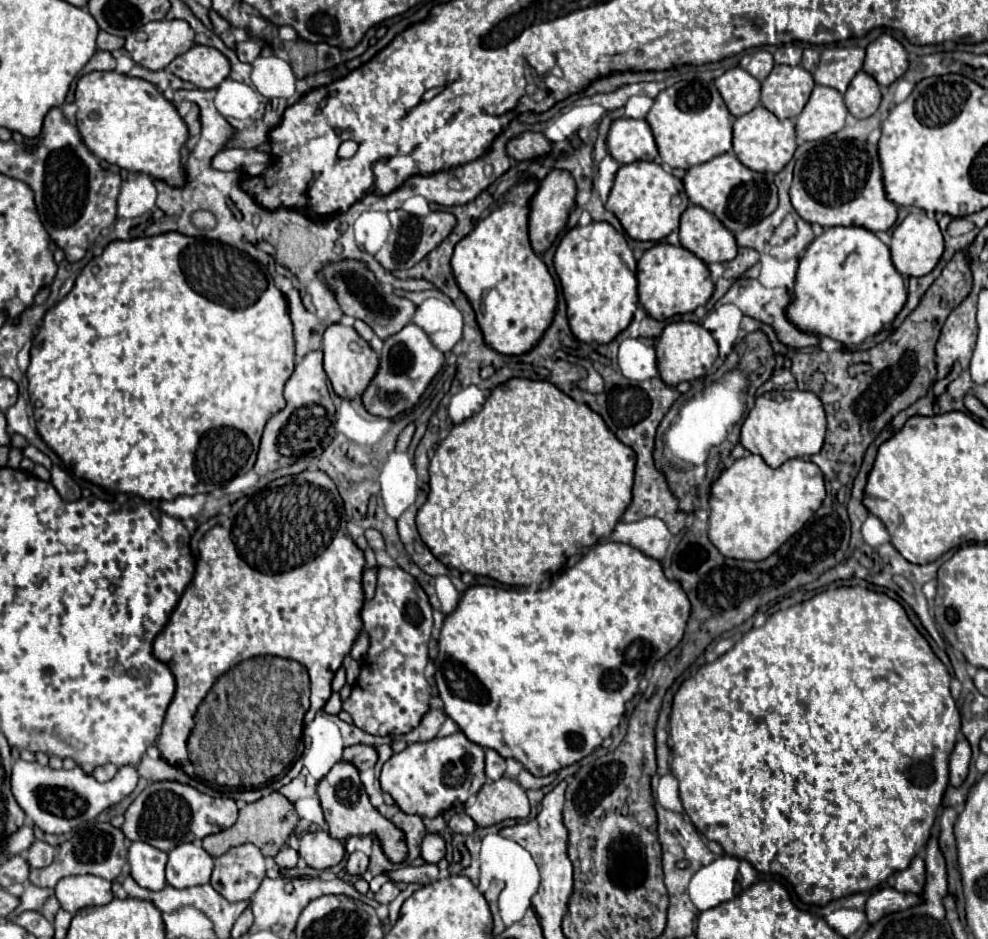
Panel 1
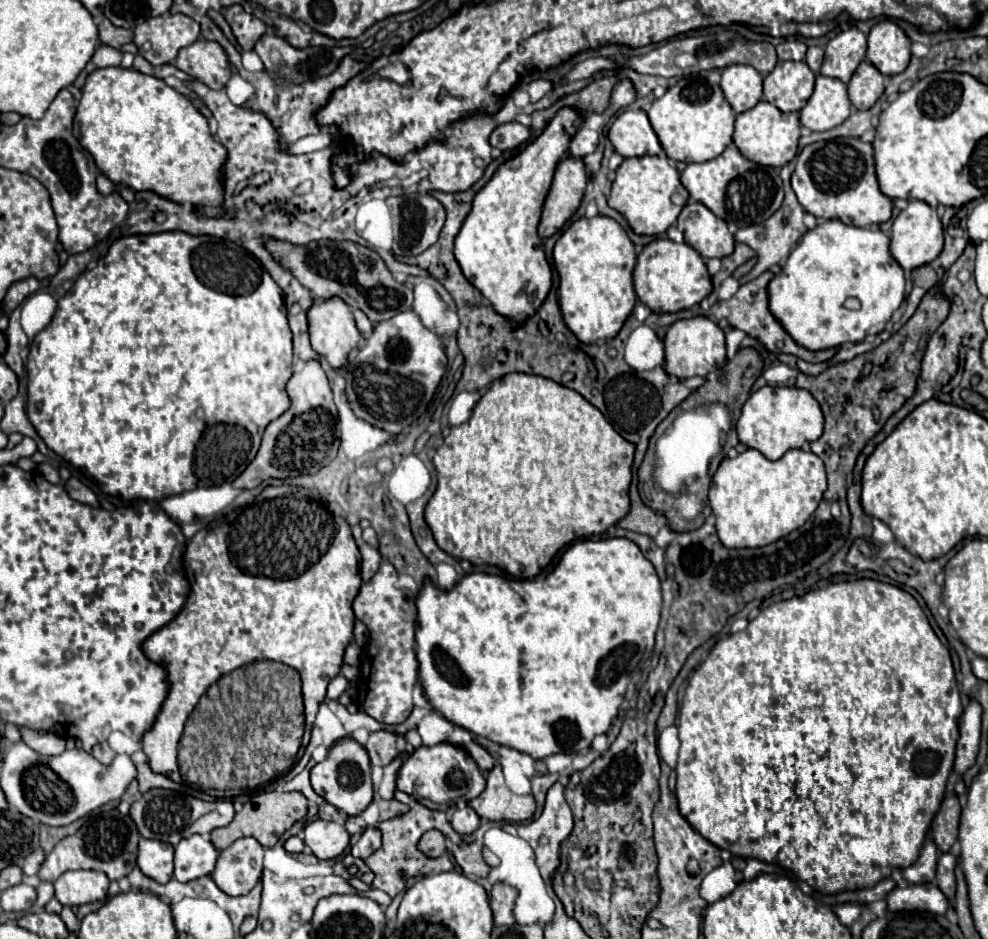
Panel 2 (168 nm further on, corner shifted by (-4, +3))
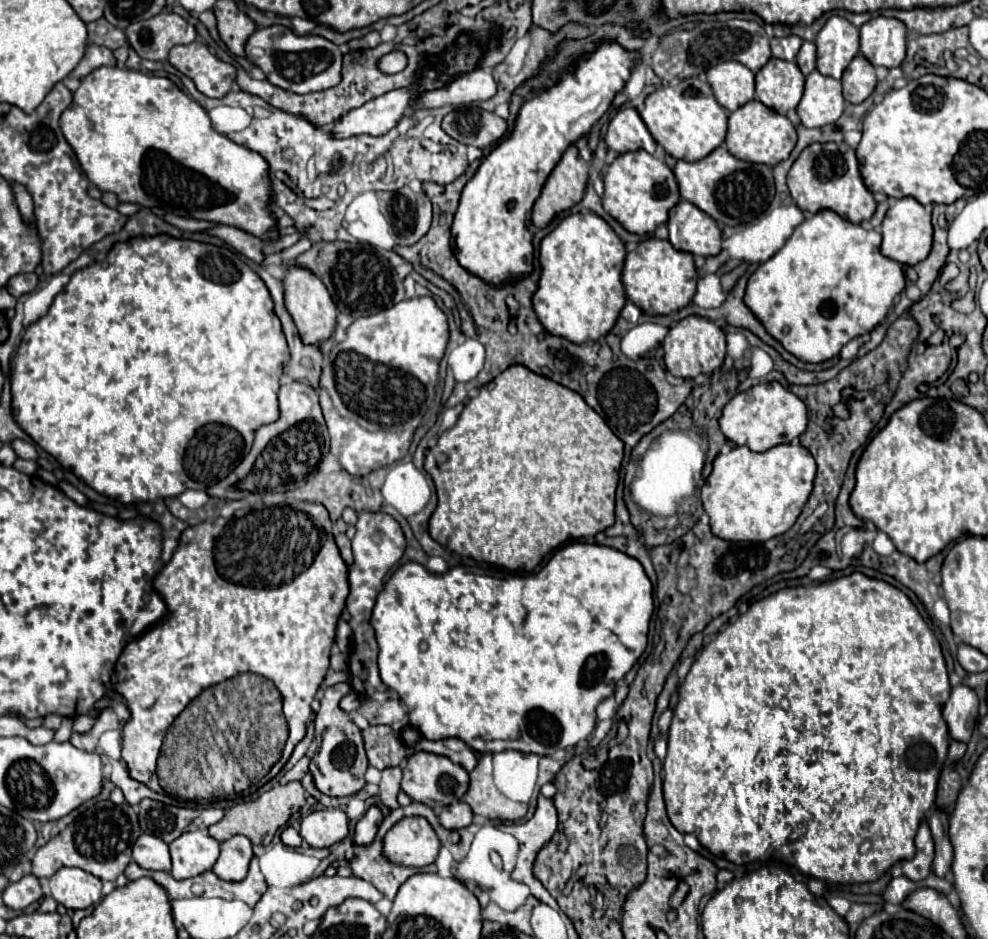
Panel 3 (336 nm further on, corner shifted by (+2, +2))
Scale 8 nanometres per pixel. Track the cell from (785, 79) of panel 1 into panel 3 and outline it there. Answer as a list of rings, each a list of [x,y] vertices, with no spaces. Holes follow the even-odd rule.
[[[772,57],[756,73],[756,97],[766,107],[786,115],[800,103],[804,89],[804,75],[794,61]]]

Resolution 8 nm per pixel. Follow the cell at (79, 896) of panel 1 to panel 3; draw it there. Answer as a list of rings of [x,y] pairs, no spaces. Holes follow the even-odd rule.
[[[62,867],[50,877],[50,893],[66,909],[86,909],[102,899],[102,881],[78,867]]]

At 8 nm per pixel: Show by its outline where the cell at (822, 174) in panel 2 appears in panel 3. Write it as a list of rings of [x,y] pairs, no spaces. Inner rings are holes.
[[[814,143],[806,147],[788,173],[788,189],[794,203],[806,213],[832,209],[852,223],[862,223],[876,211],[876,201],[862,183],[856,153],[846,143]]]

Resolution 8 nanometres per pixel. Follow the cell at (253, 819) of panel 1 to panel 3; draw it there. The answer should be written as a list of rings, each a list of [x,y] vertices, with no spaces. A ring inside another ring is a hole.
[[[290,781],[286,785],[276,785],[270,791],[262,793],[258,799],[254,801],[246,801],[246,803],[238,803],[234,807],[230,807],[224,815],[222,821],[214,823],[208,831],[216,841],[226,841],[238,833],[246,835],[254,845],[268,845],[274,837],[274,833],[286,825],[286,821],[290,819],[290,815],[294,811],[298,811],[304,805],[304,787],[298,781]]]

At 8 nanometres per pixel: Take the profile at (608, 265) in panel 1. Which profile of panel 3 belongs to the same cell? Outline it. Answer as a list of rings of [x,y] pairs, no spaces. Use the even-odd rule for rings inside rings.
[[[572,213],[566,215],[556,229],[552,229],[540,243],[540,279],[532,295],[532,307],[550,335],[564,337],[572,343],[586,343],[604,337],[616,323],[624,303],[626,293],[622,287],[622,267],[624,267],[624,243],[614,233],[614,229],[596,213]]]

